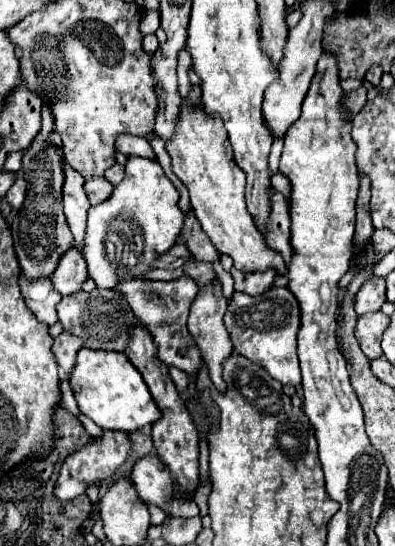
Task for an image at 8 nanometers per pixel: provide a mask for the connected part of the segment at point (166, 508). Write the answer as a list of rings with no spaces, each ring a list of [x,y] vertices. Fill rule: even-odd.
[[[156,455],[140,459],[134,465],[130,479],[144,503],[160,507],[170,517],[196,517],[200,513],[194,500],[174,497],[174,479]]]

